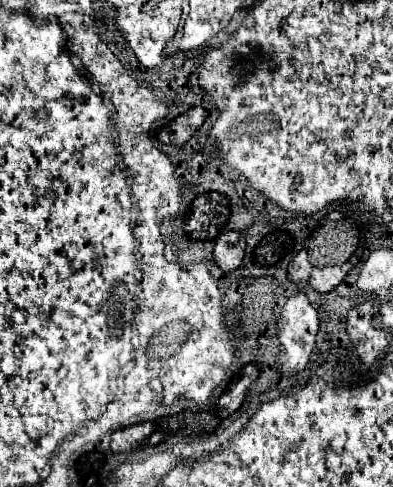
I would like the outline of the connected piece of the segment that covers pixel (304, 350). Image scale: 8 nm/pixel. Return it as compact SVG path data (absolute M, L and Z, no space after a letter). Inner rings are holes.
M304 292L294 294L284 304L278 322L278 338L282 344L278 368L284 376L304 370L304 366L310 360L318 328L320 328L318 310L310 304Z

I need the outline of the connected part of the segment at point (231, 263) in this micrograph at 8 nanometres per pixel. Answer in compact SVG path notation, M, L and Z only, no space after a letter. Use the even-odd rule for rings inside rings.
M226 230L216 240L216 264L224 272L234 272L242 266L246 252L246 240L238 230Z

